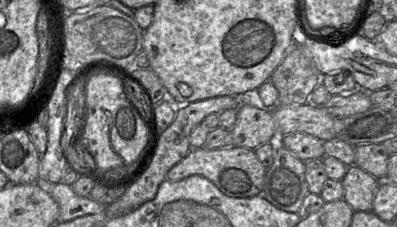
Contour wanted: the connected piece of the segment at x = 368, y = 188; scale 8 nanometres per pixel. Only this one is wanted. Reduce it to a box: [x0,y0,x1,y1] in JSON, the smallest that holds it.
[341,166,380,211]

